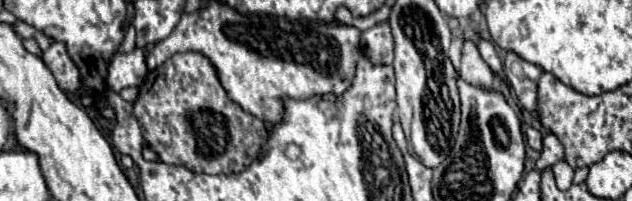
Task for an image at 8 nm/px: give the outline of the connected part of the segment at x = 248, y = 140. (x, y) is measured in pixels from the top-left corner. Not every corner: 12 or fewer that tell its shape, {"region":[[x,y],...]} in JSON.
{"region":[[175,53],[133,103],[163,163],[245,171],[269,139],[211,59]]}

